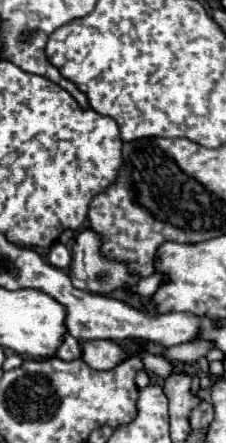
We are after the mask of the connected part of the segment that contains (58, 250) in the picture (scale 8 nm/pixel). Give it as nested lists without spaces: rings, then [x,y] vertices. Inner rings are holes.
[[[54,243],[54,245],[50,247],[48,261],[50,261],[54,267],[58,267],[58,269],[66,269],[66,267],[70,267],[72,257],[70,257],[70,251],[68,251],[62,243]]]

